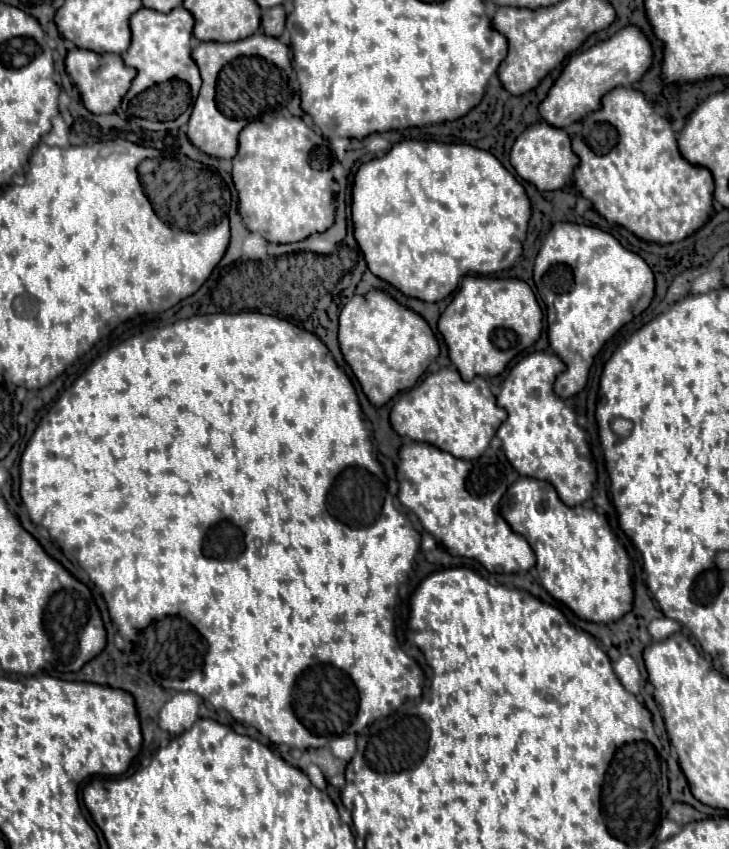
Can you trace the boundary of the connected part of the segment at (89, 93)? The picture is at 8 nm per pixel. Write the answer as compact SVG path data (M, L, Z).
M70 49L66 57L66 71L74 85L80 89L82 101L88 111L94 115L112 113L120 103L122 97L128 93L132 79L136 77L136 69L126 67L122 57L116 53L96 53L90 49Z

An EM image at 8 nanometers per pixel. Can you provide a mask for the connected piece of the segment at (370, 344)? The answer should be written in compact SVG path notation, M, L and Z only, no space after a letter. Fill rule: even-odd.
M370 289L366 295L354 295L344 305L338 339L362 391L374 405L384 405L396 393L410 389L440 355L438 339L426 319L380 289Z

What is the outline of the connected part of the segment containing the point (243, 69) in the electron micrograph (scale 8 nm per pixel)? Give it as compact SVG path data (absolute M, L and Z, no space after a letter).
M262 31L234 43L196 41L192 57L200 67L202 89L188 121L188 137L212 157L232 159L238 153L238 133L252 119L272 121L298 93L290 47Z

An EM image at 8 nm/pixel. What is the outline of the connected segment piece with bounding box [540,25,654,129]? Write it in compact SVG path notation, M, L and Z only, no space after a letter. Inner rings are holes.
M626 25L624 29L616 31L610 39L592 45L586 51L574 53L564 67L558 81L552 85L548 97L540 105L540 115L554 127L568 127L582 119L584 115L596 111L600 107L602 97L618 85L634 85L642 79L642 75L652 67L654 51L652 43L644 37L640 27Z

